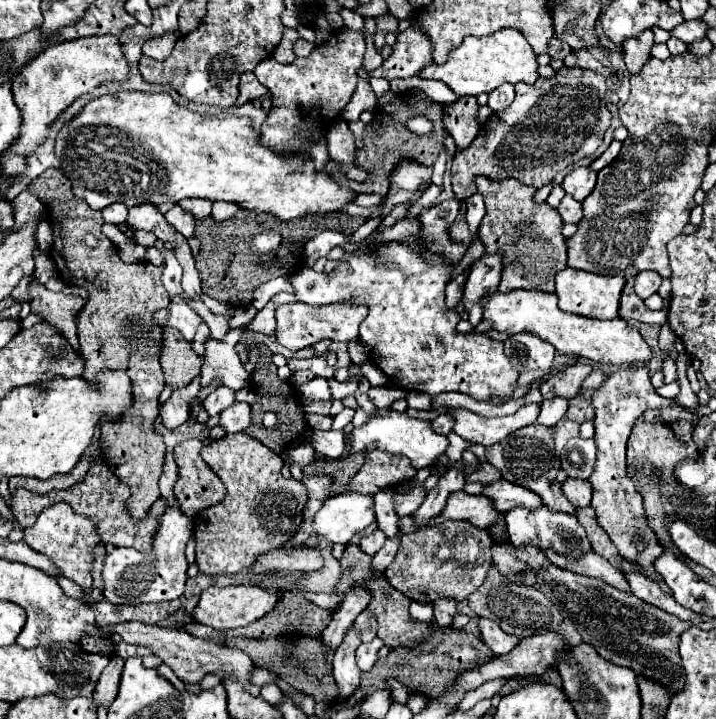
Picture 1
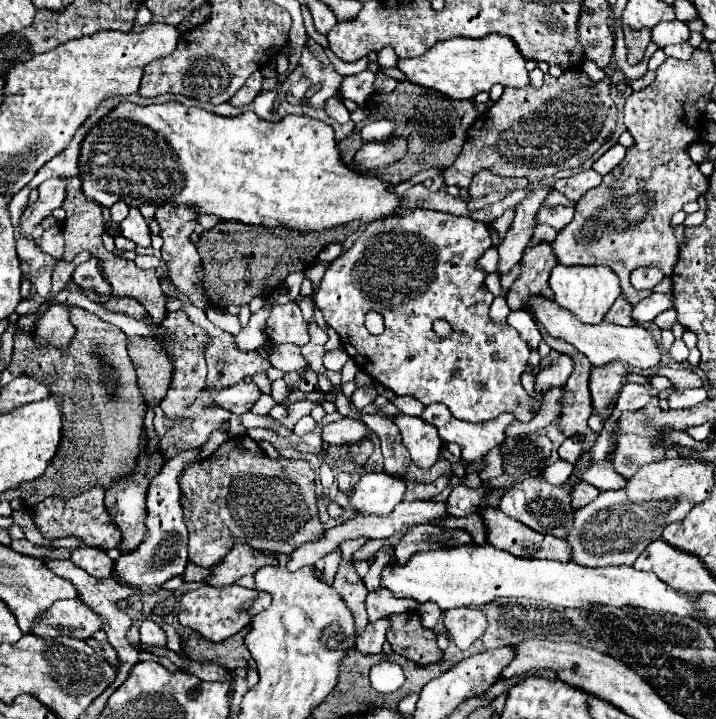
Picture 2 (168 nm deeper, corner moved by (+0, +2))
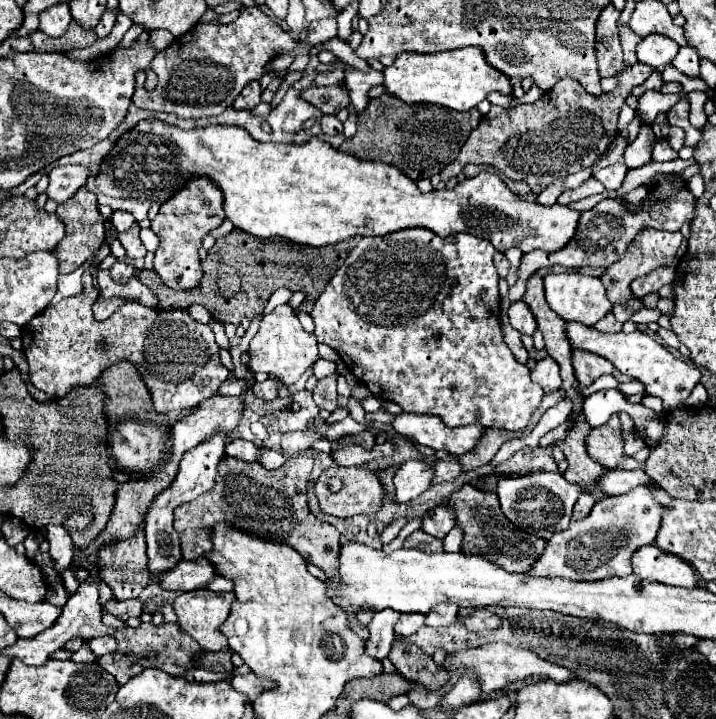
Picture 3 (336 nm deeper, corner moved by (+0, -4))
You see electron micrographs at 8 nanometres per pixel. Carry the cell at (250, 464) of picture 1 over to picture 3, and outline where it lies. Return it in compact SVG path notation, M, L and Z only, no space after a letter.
M297 454L285 460L277 470L265 470L259 462L241 462L233 456L223 456L217 466L217 478L213 490L201 494L193 502L181 504L175 510L175 530L181 536L181 552L185 560L207 556L213 550L213 526L217 522L229 522L237 530L245 530L265 542L277 542L297 550L305 562L319 566L337 578L337 558L341 554L339 532L335 526L317 520L307 506L309 476L313 470L313 458Z

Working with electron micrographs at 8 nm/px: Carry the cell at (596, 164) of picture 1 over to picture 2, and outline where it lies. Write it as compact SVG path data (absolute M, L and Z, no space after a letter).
M615 144L615 146L609 148L599 160L593 162L593 170L599 172L601 176L605 176L605 174L609 174L623 158L625 158L625 148L623 148L621 144Z

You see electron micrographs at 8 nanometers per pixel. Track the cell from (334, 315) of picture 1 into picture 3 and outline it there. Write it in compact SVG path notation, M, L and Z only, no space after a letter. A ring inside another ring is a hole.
M289 304L277 306L271 314L267 314L261 320L261 328L251 340L247 352L251 356L249 368L253 372L275 374L285 384L293 384L295 380L299 380L299 376L302 376L320 358L314 333L308 333L303 329ZM269 348L271 348L271 358L269 358ZM275 350L277 350L277 358L275 358Z

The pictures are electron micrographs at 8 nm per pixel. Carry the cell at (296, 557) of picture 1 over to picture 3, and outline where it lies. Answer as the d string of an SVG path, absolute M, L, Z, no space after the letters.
M197 558L195 562L179 562L171 572L159 576L159 582L165 590L199 590L207 586L217 576L215 566L207 558Z

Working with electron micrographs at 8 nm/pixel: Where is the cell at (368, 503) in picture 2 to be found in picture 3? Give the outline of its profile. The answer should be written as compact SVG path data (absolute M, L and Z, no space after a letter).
M421 460L405 462L395 472L395 502L409 502L417 498L421 492L429 488L429 482L433 478L433 468Z

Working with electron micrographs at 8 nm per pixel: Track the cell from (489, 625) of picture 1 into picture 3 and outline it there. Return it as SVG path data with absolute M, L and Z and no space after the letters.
M439 604L427 614L425 624L433 626L433 628L447 628L457 622L457 612L459 612L459 608L453 604Z

